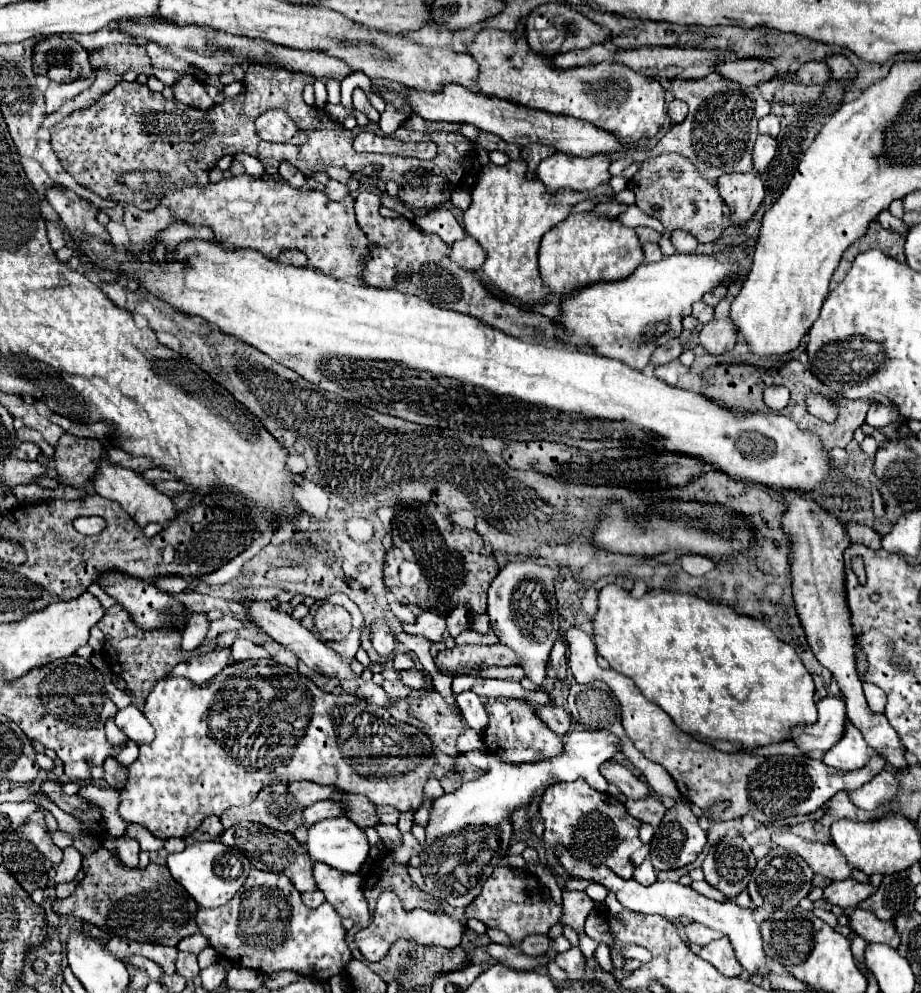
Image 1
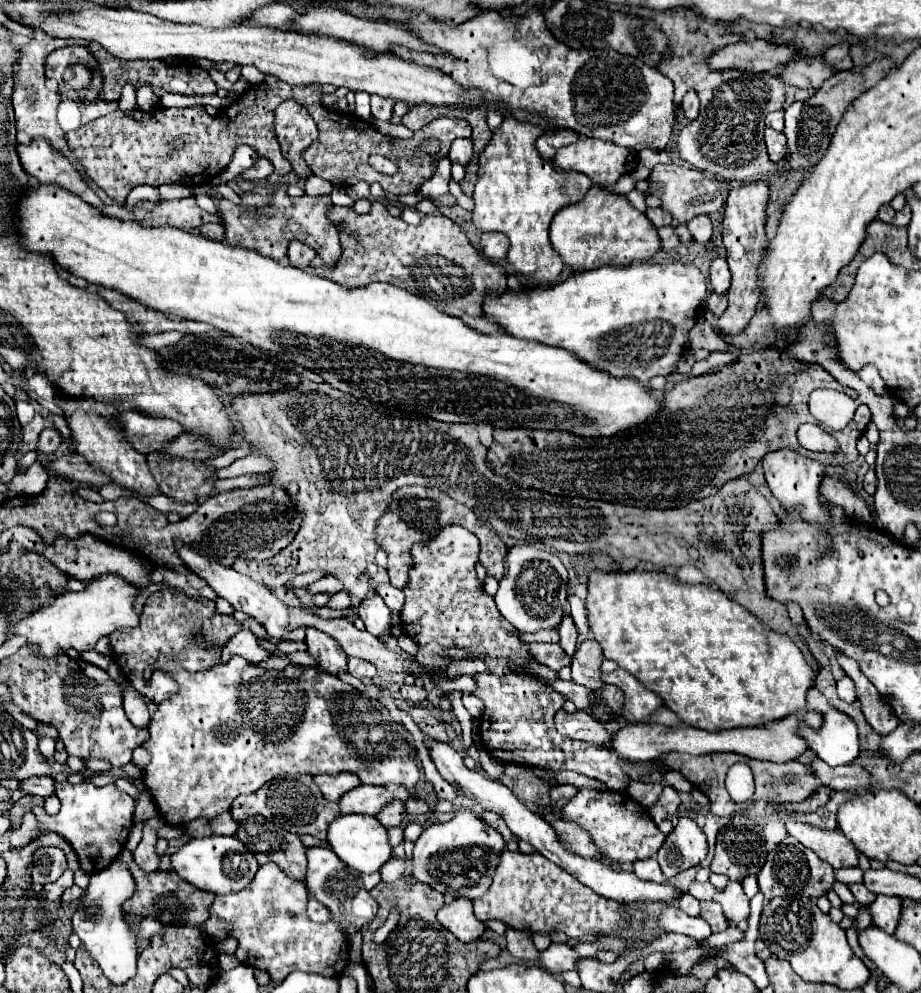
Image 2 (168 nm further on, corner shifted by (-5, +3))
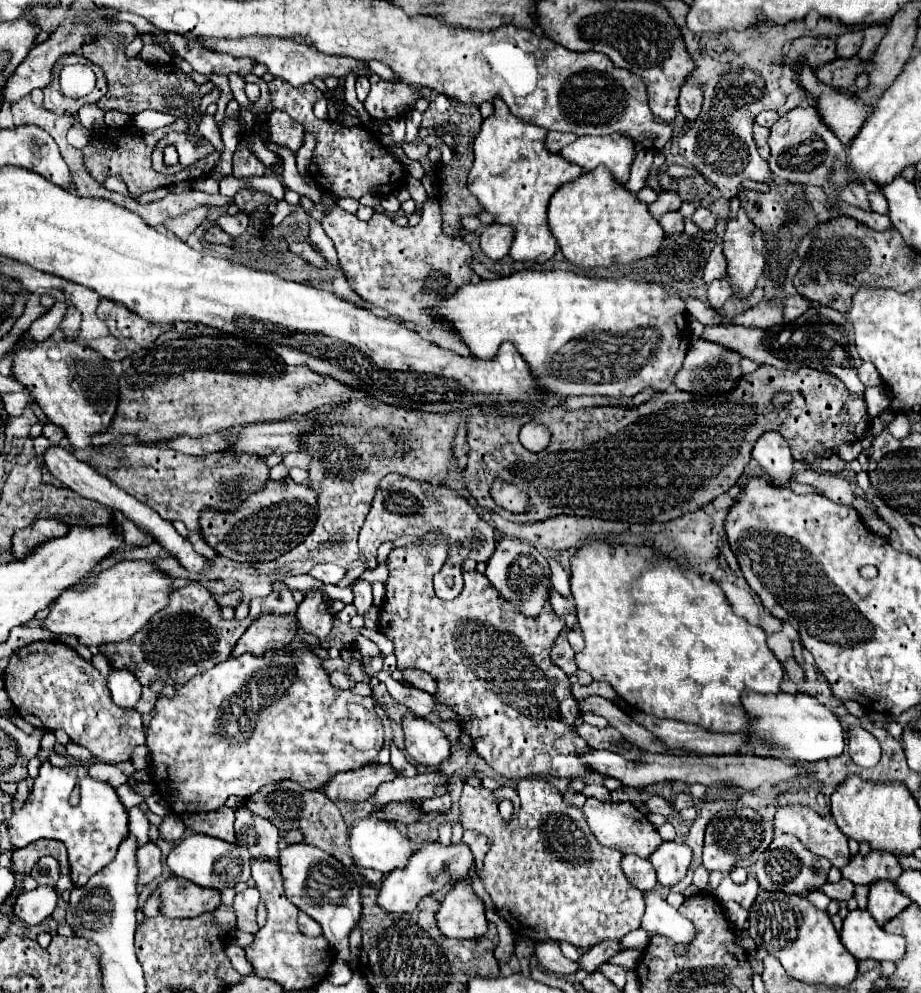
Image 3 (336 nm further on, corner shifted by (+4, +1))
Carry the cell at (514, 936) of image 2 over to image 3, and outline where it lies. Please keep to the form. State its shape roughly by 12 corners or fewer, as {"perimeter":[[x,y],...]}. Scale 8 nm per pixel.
{"perimeter":[[554,940],[536,944],[536,958],[554,974],[576,972],[576,962],[562,956]]}

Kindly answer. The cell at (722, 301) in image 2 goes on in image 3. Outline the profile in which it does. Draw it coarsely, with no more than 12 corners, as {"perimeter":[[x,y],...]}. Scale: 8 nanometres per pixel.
{"perimeter":[[726,278],[708,286],[708,304],[718,310],[732,296]]}

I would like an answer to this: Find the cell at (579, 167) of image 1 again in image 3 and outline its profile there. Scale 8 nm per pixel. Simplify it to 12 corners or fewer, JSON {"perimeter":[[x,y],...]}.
{"perimeter":[[582,136],[560,150],[586,172],[624,184],[636,156],[626,136]]}

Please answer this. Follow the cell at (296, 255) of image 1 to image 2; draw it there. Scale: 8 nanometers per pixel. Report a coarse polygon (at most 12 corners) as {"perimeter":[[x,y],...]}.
{"perimeter":[[293,240],[287,258],[295,268],[307,268],[315,258],[311,246]]}

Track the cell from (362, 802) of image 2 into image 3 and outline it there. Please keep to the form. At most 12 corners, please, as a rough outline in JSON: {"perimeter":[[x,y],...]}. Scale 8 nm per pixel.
{"perimeter":[[438,772],[398,776],[370,796],[374,810],[390,802],[422,802],[448,790]]}

